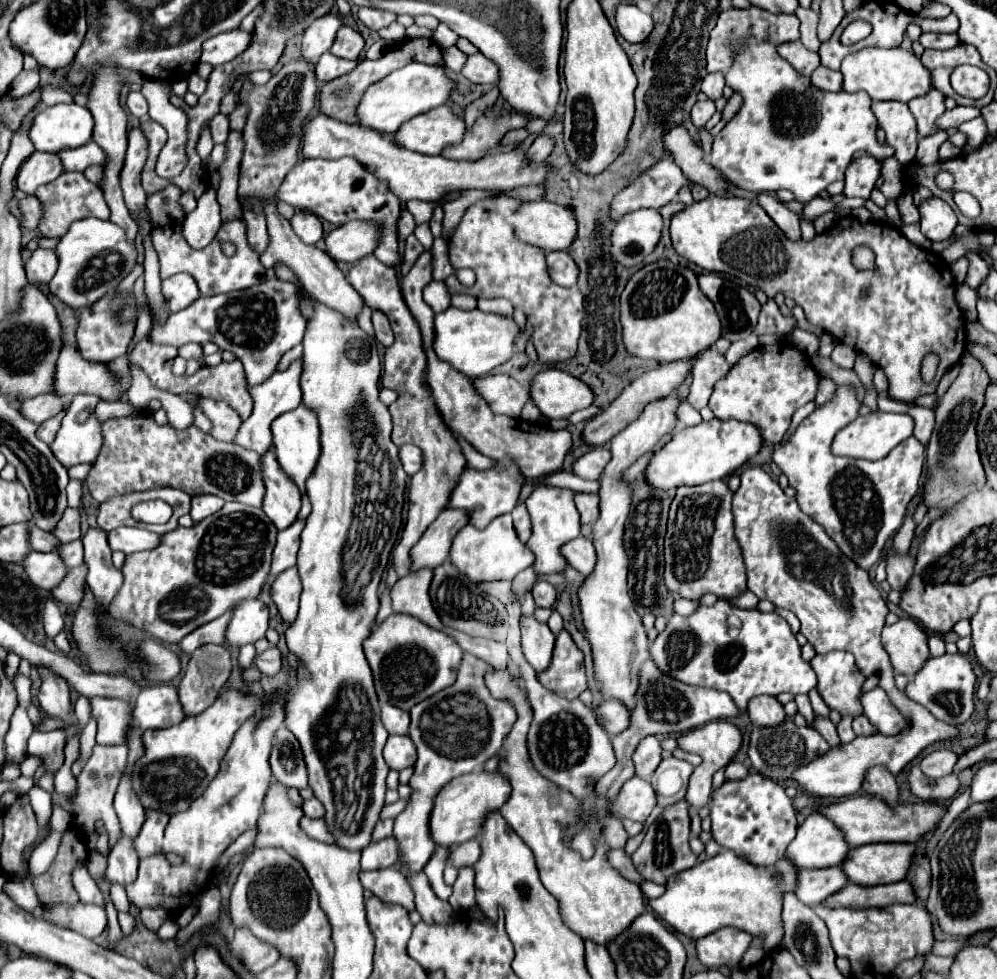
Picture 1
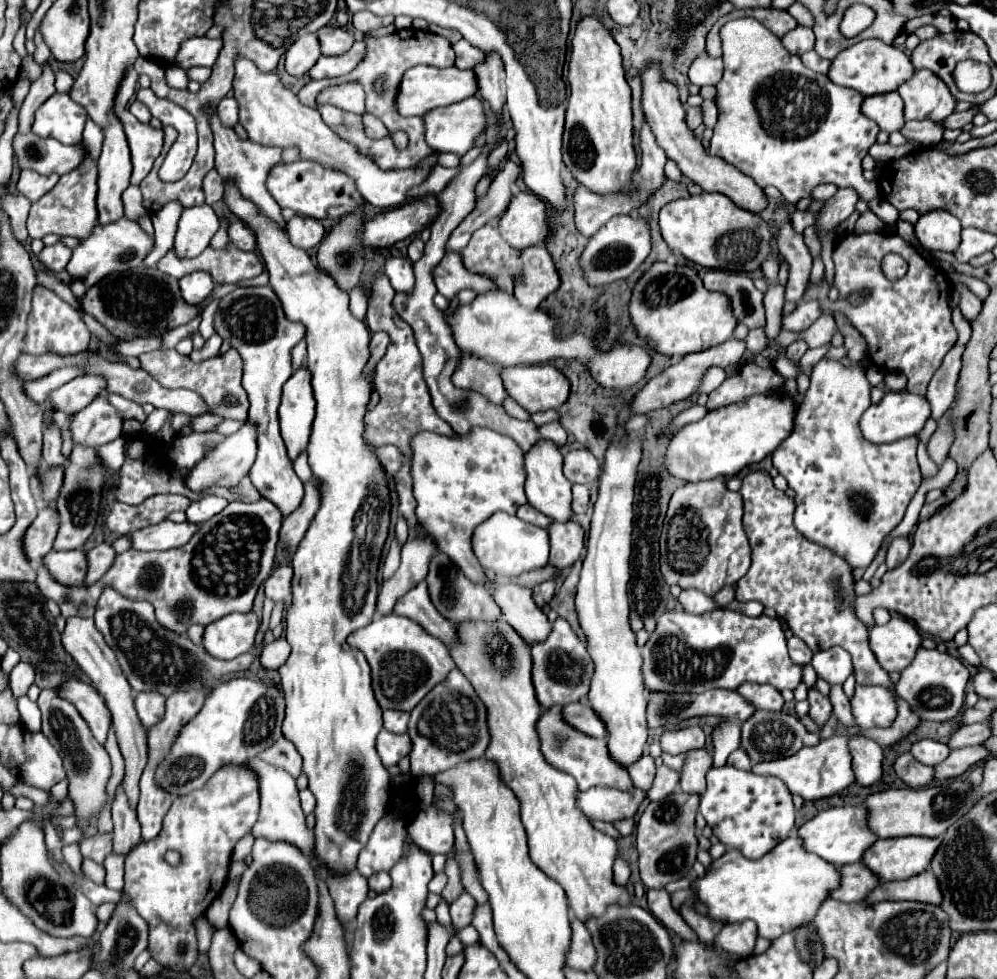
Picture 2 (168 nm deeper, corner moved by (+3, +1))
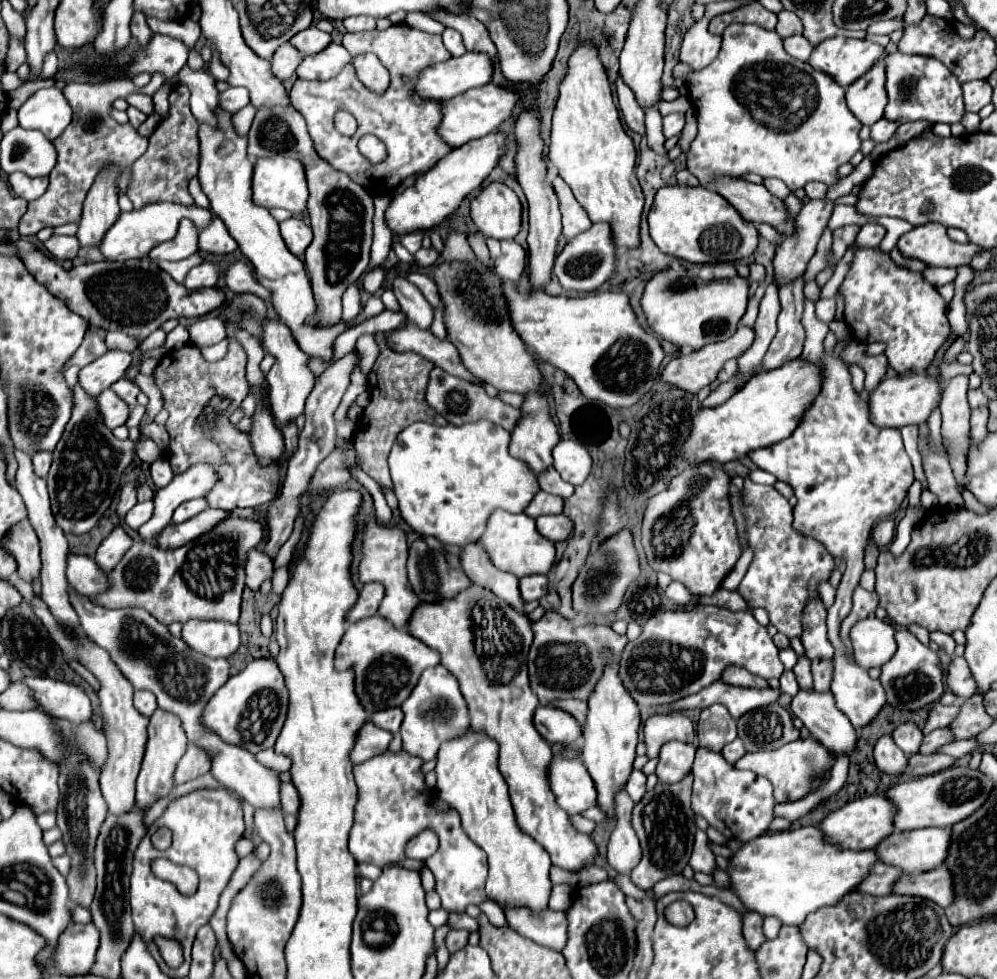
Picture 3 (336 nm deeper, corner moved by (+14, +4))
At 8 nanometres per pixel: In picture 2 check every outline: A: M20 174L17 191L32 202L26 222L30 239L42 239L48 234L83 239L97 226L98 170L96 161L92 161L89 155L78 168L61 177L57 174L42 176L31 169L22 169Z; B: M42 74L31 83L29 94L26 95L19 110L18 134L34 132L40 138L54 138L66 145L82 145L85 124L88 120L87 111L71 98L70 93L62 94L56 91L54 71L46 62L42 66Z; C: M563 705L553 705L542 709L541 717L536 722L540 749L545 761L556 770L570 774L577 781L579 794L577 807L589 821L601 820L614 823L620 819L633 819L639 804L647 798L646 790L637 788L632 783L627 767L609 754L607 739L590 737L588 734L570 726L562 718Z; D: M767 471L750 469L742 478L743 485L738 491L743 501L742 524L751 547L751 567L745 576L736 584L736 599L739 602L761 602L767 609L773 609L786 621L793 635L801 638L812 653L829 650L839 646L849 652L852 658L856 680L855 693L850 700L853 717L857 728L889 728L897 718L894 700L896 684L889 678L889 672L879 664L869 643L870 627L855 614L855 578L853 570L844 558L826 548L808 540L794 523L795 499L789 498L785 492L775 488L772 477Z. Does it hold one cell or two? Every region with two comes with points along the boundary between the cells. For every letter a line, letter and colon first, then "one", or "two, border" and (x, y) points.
A: two, border (59, 177), (47, 192), (32, 202)
B: two, border (55, 90), (35, 111), (31, 126), (32, 130)
C: two, border (633, 785), (628, 789), (621, 789), (597, 784), (592, 785), (586, 790), (579, 791)
D: two, border (856, 685), (883, 685), (893, 692)

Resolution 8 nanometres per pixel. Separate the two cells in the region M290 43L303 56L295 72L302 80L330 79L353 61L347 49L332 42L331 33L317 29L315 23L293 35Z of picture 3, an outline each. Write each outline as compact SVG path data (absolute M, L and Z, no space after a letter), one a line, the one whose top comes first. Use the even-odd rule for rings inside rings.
M315 23L311 24L311 27L299 31L299 33L296 33L296 35L293 35L292 39L290 39L291 45L295 50L299 51L302 56L320 53L320 51L326 49L331 42L331 33L325 33L325 31L317 29Z
M335 42L315 55L303 56L295 72L302 80L326 80L338 75L347 63L353 61L347 49Z

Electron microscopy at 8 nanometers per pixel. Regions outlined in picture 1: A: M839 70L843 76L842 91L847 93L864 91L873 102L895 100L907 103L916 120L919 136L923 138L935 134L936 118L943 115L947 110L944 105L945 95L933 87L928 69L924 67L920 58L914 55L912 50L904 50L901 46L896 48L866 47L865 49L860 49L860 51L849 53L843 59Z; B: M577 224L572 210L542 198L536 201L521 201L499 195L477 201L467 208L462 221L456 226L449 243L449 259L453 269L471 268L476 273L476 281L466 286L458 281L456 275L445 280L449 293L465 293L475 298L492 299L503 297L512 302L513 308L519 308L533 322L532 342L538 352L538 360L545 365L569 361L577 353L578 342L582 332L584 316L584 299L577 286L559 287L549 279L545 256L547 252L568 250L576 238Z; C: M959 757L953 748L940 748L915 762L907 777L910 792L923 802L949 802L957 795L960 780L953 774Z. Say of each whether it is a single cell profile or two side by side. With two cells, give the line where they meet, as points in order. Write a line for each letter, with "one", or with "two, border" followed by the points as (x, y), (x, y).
A: two, border (932, 85), (923, 94), (916, 95), (906, 102)
B: two, border (522, 201), (512, 216), (513, 233), (521, 241), (539, 246), (546, 252)
C: two, border (918, 763), (919, 768), (932, 778), (952, 774)

